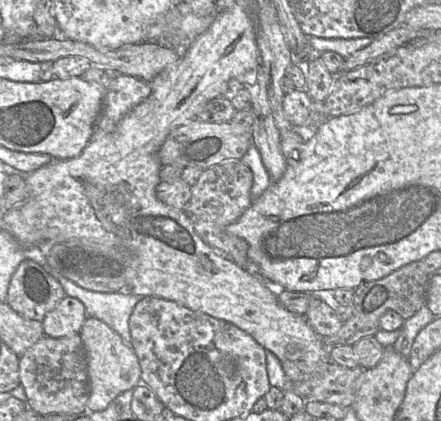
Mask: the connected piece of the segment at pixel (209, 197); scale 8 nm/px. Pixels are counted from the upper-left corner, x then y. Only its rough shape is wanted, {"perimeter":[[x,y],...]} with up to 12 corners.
{"perimeter":[[241,160],[201,172],[185,213],[202,241],[262,279],[246,241],[227,231],[252,204]]}

